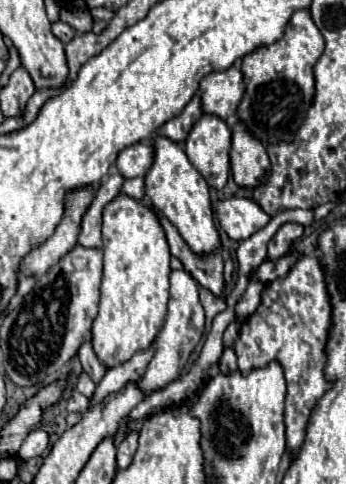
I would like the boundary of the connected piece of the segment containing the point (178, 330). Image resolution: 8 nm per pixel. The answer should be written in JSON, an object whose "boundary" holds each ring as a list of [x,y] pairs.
{"boundary":[[[187,271],[171,273],[171,297],[169,297],[169,305],[167,305],[167,319],[165,319],[163,329],[157,335],[157,351],[155,351],[151,363],[147,365],[145,375],[141,377],[143,393],[151,393],[151,391],[161,389],[167,383],[175,381],[183,373],[183,367],[185,367],[191,351],[199,343],[199,339],[203,335],[203,327],[205,327],[205,311],[199,303],[197,289],[199,289],[197,281]]]}

